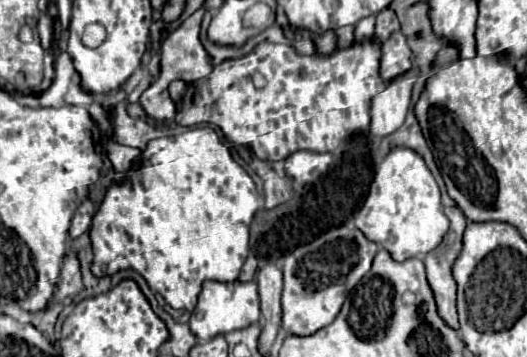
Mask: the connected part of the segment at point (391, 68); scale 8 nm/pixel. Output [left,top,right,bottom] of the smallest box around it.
[381,33,413,81]

